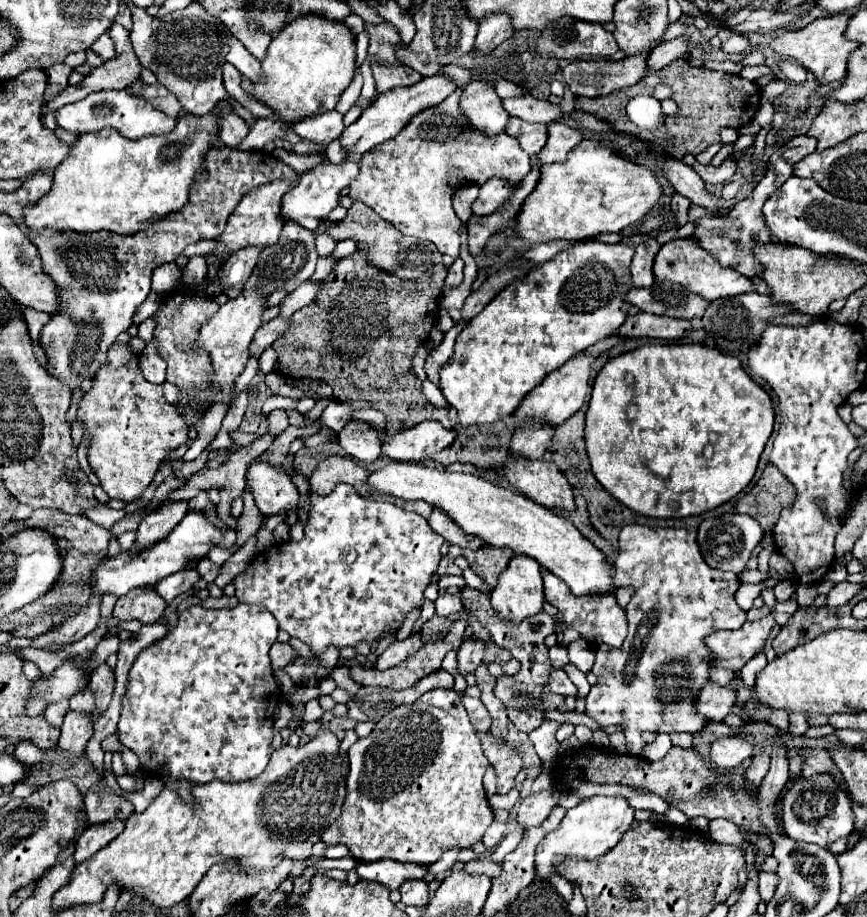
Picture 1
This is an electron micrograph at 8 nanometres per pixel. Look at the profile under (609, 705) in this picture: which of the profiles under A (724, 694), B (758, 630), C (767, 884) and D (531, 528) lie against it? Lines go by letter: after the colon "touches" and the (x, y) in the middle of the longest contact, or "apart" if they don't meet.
A: touches (695, 706)
B: touches (715, 632)
C: apart
D: touches (612, 574)

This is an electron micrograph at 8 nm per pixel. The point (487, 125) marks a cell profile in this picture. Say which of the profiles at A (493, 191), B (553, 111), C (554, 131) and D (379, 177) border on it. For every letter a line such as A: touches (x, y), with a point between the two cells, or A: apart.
A: apart
B: touches (504, 109)
C: apart
D: touches (470, 123)

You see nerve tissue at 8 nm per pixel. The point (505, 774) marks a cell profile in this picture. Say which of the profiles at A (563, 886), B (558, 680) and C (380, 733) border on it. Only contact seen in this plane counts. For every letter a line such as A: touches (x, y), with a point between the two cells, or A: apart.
A: apart
B: apart
C: touches (481, 748)

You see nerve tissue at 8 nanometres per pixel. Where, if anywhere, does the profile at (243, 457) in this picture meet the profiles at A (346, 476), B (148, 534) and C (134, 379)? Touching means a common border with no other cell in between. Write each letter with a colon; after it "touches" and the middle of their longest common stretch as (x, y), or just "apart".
A: apart
B: touches (173, 501)
C: apart

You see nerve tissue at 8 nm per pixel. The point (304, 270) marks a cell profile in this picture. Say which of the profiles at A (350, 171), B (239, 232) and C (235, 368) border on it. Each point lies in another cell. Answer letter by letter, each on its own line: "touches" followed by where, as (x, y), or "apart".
A: touches (300, 224)
B: touches (278, 238)
C: touches (256, 290)

